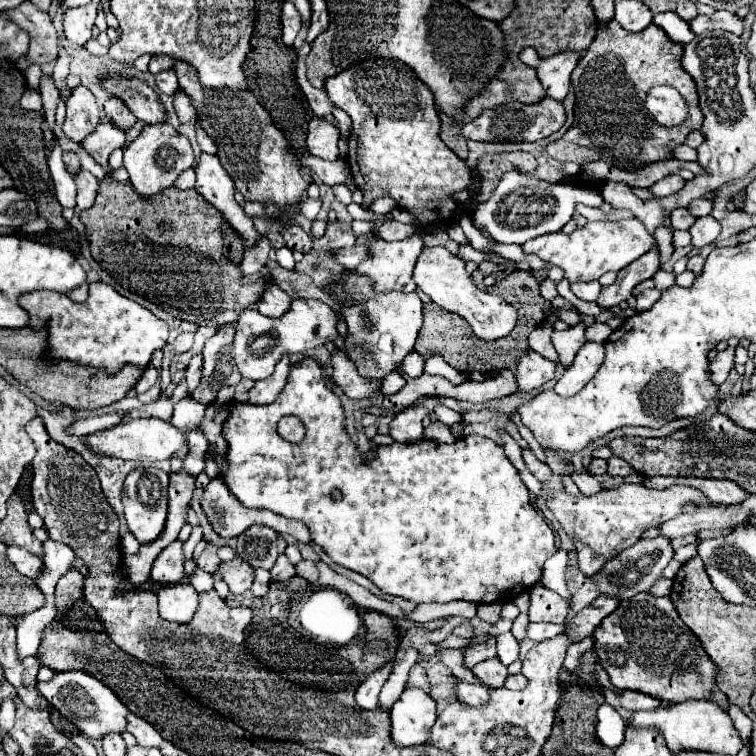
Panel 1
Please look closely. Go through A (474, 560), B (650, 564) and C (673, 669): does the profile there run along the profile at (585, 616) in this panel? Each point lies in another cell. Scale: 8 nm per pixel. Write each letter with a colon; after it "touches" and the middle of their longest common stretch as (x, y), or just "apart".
A: apart
B: touches (610, 597)
C: touches (605, 617)

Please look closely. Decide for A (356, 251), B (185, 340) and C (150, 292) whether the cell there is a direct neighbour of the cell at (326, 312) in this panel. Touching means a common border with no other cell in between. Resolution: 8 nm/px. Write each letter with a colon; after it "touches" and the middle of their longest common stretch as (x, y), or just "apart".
A: apart
B: apart
C: touches (240, 312)

